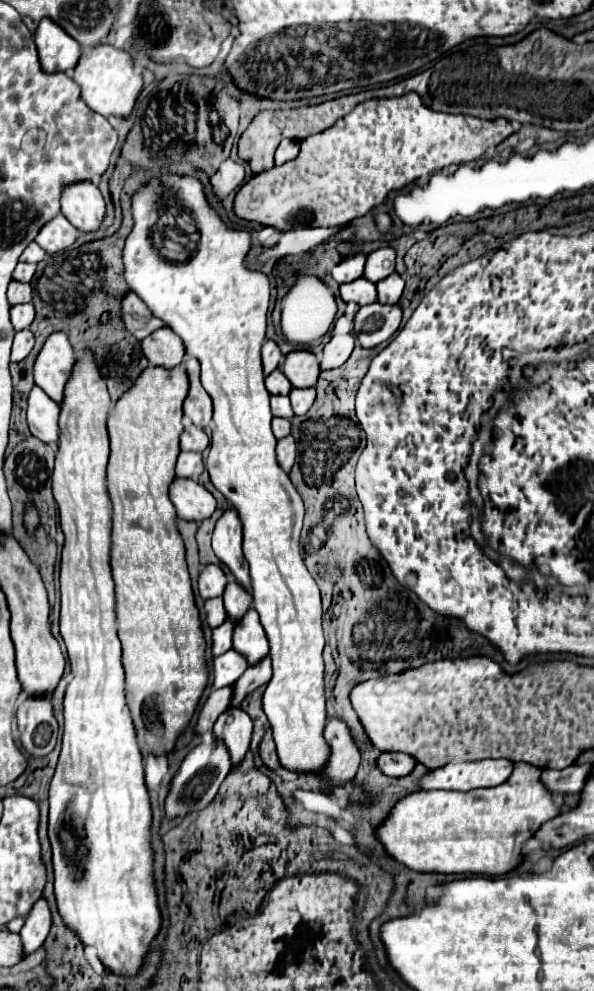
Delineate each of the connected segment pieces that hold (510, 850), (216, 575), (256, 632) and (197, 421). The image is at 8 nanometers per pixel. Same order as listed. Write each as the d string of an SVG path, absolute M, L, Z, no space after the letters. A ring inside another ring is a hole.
M514 764L510 778L494 788L472 792L448 792L448 790L420 790L402 798L390 818L378 828L378 838L386 852L416 872L440 872L440 874L484 874L502 876L518 868L524 860L522 846L536 834L536 830L562 812L562 806L554 802L554 794L540 780L542 770L530 764Z
M206 564L200 580L198 580L198 590L200 596L206 598L214 598L214 596L222 596L224 594L224 586L226 586L226 574L220 566L216 564Z
M250 608L244 618L236 624L234 650L240 650L240 654L248 658L250 666L268 654L268 640L254 608Z
M190 358L186 364L186 374L190 380L190 390L184 400L184 416L198 428L206 428L212 420L212 398L200 384L200 364L196 358Z

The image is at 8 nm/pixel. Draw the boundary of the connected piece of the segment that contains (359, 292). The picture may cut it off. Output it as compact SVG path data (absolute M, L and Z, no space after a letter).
M358 278L356 282L340 286L340 298L344 302L356 302L358 306L366 306L376 302L376 286L366 278Z

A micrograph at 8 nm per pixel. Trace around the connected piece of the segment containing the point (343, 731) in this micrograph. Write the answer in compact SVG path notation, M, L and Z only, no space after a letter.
M342 718L328 720L324 738L332 746L332 758L324 774L310 774L306 778L312 790L328 794L330 786L346 786L348 782L352 782L360 764L360 750L350 734L348 724Z

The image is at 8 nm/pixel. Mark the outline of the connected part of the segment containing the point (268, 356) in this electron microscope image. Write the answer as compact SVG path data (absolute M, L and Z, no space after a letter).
M266 340L264 346L262 346L262 368L264 368L264 374L268 376L270 372L274 372L278 368L280 360L282 360L282 352L276 346L276 342Z

